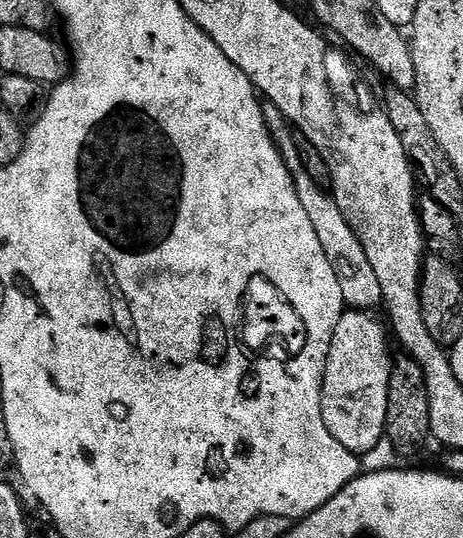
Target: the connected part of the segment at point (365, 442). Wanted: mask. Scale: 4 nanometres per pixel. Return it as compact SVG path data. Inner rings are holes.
M347 309L332 336L322 381L322 415L332 440L363 456L386 436L388 380L392 365L388 330L365 310ZM386 334L387 338L386 339Z

